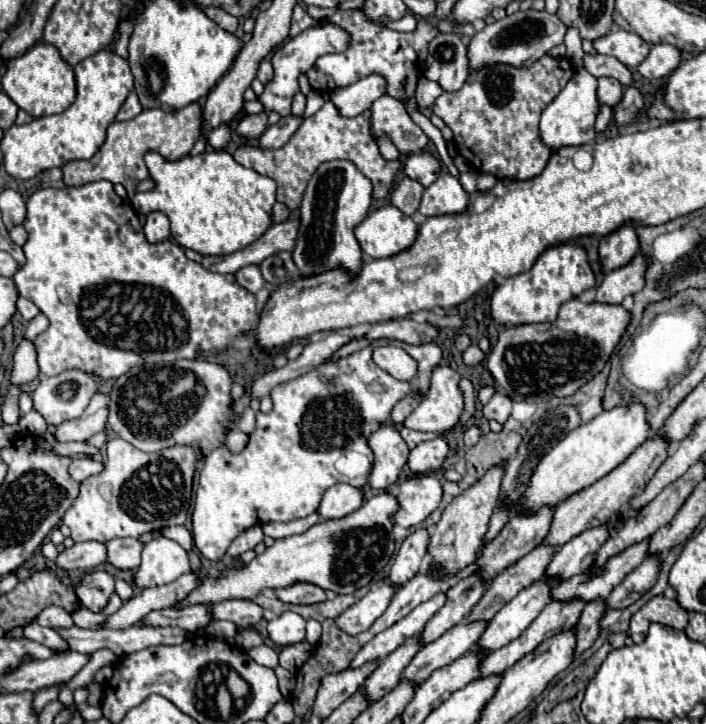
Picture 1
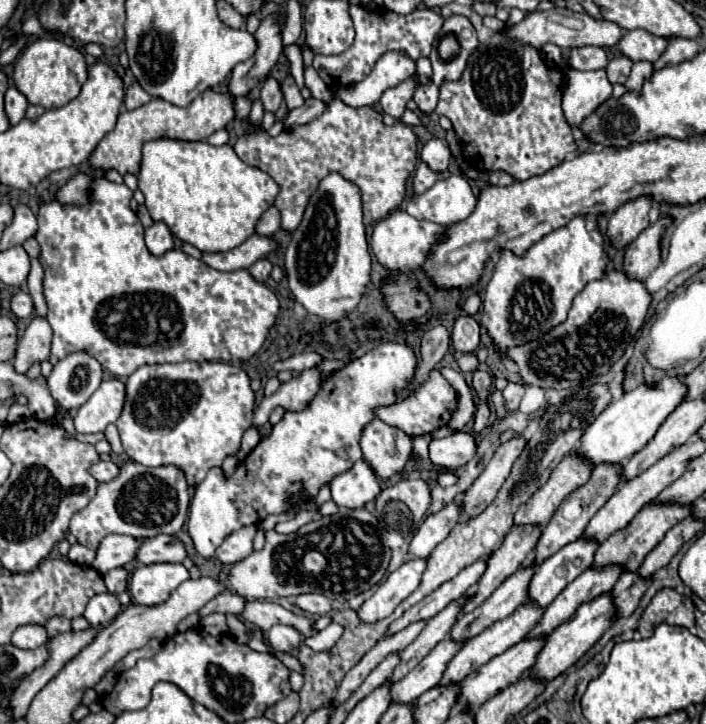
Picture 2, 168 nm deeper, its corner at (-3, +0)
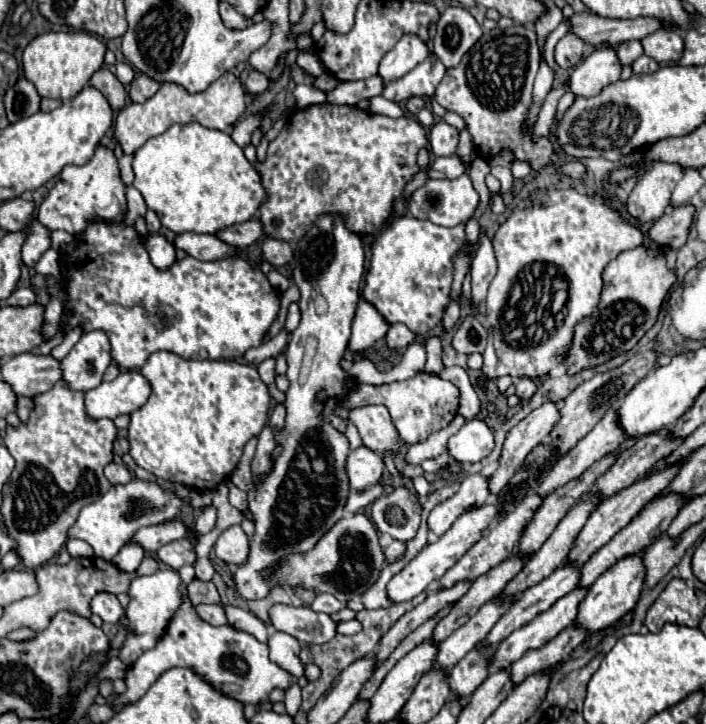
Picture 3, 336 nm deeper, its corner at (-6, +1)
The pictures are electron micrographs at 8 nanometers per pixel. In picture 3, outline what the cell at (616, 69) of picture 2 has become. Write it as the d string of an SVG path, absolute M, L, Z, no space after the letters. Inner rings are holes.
M630 40L630 42L624 42L620 46L616 46L616 56L620 60L622 66L630 66L636 58L640 58L642 54L642 44L638 40Z

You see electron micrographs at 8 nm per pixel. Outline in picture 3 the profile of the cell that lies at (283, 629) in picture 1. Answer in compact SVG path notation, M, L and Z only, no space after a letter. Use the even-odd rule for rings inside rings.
M276 630L268 638L268 646L270 646L270 660L272 662L276 662L278 666L286 668L296 678L300 678L304 674L304 666L298 660L300 642L294 636Z

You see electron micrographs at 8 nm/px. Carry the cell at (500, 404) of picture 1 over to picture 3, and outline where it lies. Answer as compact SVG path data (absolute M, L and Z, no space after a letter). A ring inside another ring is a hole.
M518 378L518 380L514 382L514 386L516 386L516 396L518 396L522 402L530 400L532 394L536 392L536 384L534 384L534 380L530 380L530 378Z

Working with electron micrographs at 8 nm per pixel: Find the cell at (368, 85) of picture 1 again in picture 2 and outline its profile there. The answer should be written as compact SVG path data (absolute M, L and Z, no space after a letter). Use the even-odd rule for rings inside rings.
M399 51L383 53L373 71L369 73L369 77L359 81L357 85L339 89L339 99L351 107L373 105L381 99L385 89L399 85L413 73L415 73L415 61L409 55Z

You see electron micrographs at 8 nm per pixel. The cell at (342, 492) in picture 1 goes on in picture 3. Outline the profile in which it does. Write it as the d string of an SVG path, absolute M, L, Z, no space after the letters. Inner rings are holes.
M360 446L358 450L348 454L346 474L352 490L358 490L358 492L368 490L370 486L378 484L382 472L384 472L382 456L368 450L366 446Z

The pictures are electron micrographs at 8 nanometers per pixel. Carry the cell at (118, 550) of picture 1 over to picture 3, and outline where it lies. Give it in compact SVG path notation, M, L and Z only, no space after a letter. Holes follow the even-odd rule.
M188 538L168 542L156 552L156 558L166 566L170 566L172 570L180 570L184 564L194 564L196 560L194 544Z

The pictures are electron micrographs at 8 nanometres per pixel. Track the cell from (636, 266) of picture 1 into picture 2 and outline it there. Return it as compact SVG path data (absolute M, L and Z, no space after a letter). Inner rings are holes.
M661 215L645 231L641 231L641 235L627 247L623 271L629 273L629 277L645 281L661 263L661 237L671 223L673 219L669 215Z

